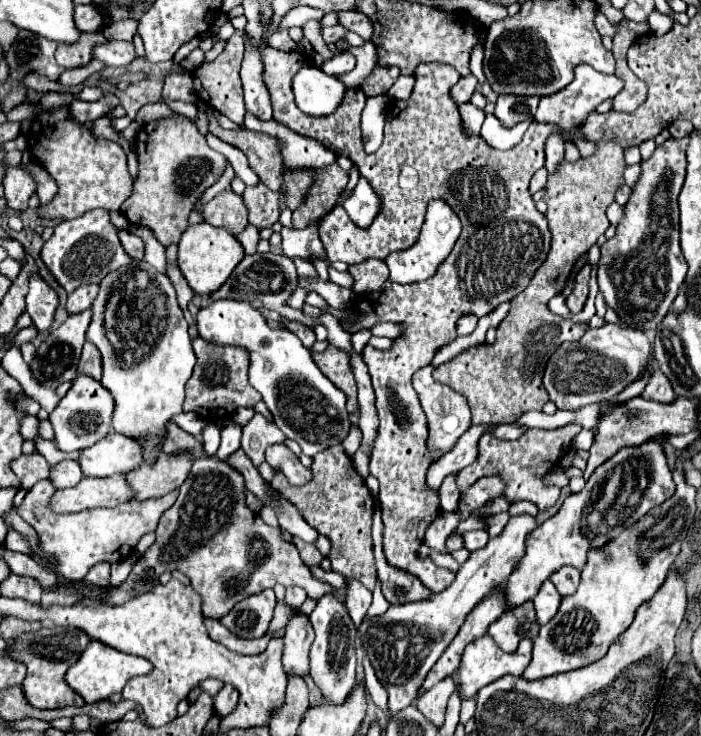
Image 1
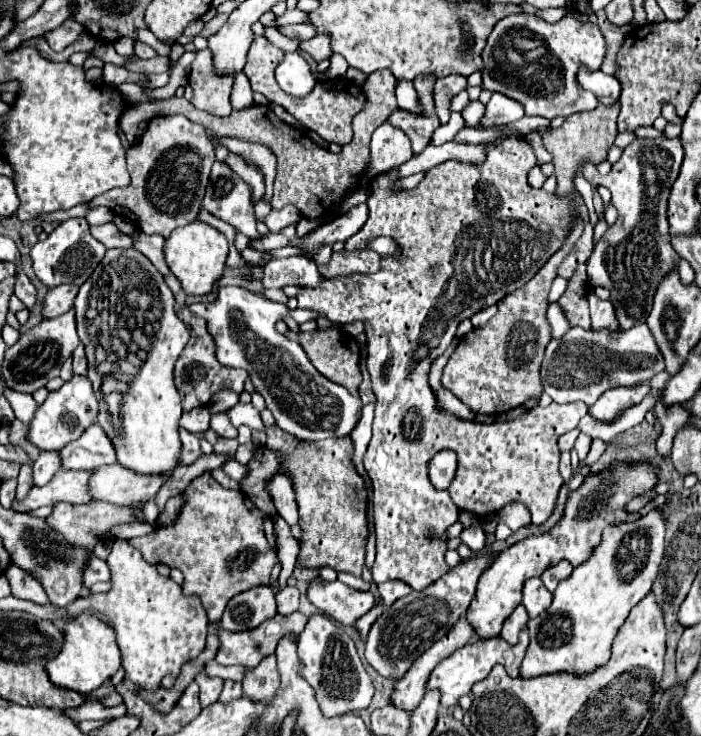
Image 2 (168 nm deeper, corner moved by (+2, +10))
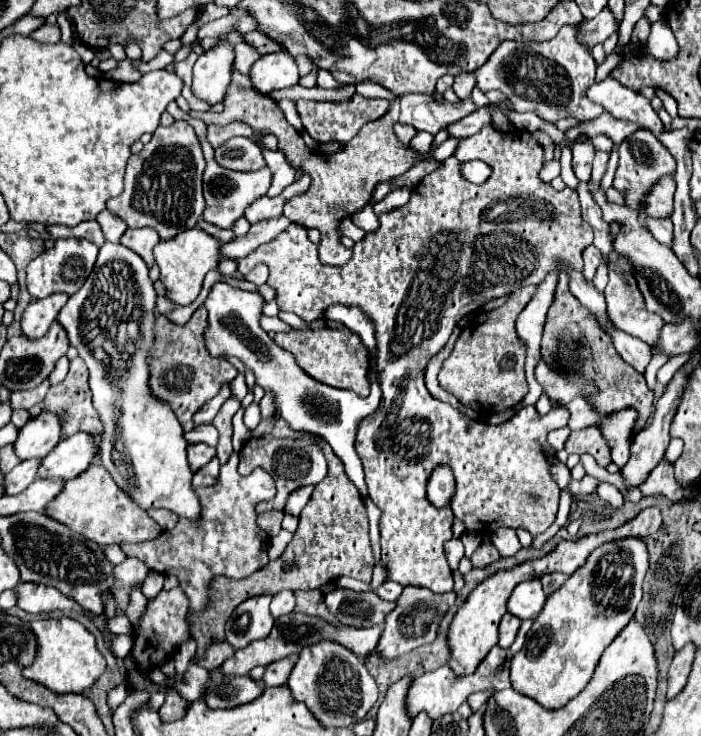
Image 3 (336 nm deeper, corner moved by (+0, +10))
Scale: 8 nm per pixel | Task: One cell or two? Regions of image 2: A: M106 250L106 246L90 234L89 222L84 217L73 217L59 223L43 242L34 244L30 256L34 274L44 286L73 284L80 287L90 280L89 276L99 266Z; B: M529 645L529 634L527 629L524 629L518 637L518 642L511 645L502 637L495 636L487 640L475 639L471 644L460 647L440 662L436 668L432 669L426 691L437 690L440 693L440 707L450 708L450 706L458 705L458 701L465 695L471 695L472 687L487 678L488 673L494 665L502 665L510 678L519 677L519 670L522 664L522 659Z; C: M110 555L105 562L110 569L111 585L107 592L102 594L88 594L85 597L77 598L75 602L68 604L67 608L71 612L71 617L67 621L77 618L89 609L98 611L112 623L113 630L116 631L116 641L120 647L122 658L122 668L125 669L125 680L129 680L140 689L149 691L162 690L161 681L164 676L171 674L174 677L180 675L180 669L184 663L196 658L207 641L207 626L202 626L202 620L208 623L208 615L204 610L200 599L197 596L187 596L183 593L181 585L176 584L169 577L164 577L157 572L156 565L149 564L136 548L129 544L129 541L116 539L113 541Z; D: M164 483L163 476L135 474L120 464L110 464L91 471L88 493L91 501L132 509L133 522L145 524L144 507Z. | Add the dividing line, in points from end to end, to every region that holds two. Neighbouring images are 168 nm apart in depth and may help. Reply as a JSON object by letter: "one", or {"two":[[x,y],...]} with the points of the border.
{"A":"one","B":"one","C":"one","D":"one"}

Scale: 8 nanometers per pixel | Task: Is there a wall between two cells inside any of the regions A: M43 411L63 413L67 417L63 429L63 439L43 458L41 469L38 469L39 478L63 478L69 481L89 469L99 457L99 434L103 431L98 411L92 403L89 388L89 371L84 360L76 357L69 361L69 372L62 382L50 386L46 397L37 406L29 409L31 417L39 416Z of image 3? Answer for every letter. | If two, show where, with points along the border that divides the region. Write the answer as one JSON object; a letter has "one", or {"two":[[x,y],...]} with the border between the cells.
{"A":{"two":[[64,436],[76,433],[79,430],[88,431],[97,436]]}}

